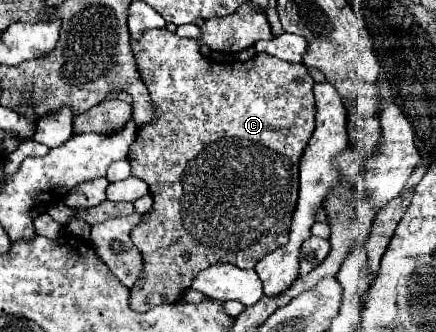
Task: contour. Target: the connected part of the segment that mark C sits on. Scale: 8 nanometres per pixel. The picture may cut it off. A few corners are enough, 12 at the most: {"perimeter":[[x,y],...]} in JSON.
{"perimeter":[[131,41],[133,311],[285,245],[313,77]]}

